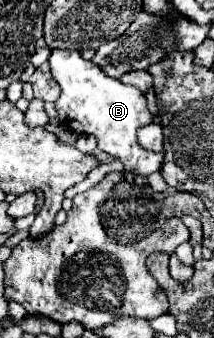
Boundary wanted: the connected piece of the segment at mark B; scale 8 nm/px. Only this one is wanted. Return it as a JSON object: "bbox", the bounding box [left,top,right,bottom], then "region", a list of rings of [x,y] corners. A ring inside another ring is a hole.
{"bbox":[49,49,163,175],"region":[[[75,49],[51,51],[49,65],[53,79],[61,87],[61,95],[55,101],[59,125],[75,133],[93,135],[101,151],[115,155],[125,165],[125,173],[149,175],[161,169],[163,153],[149,151],[137,143],[137,129],[151,123],[150,118],[153,118],[147,109],[146,98],[139,93],[139,89],[123,85],[119,79],[107,77],[97,65],[85,61]]]}

